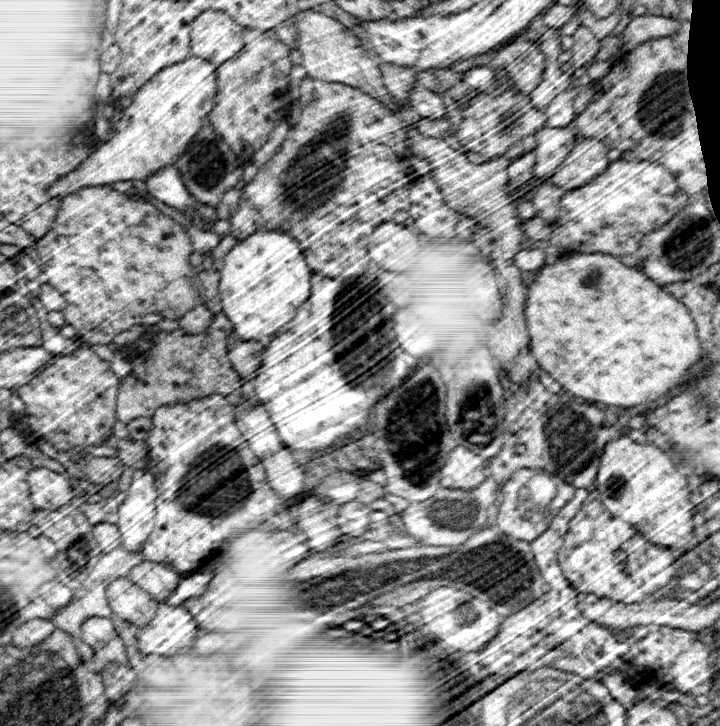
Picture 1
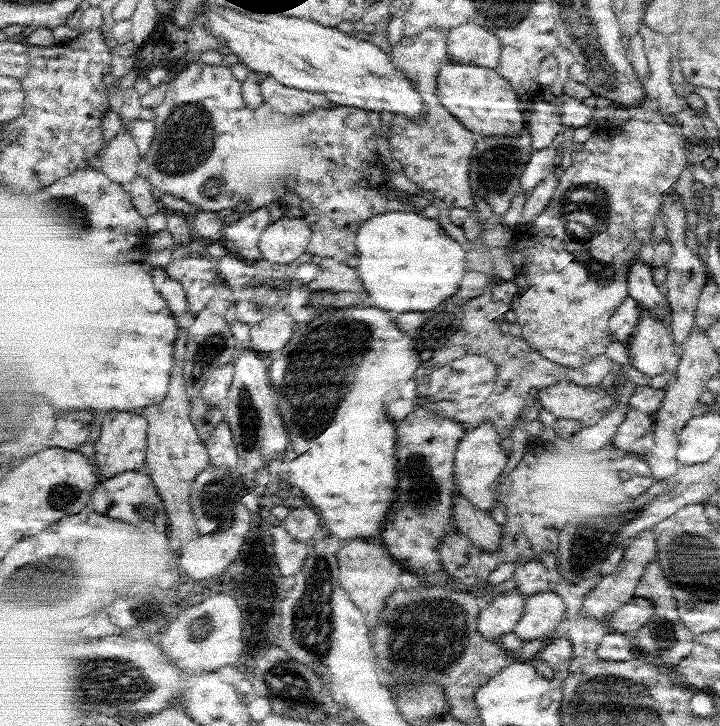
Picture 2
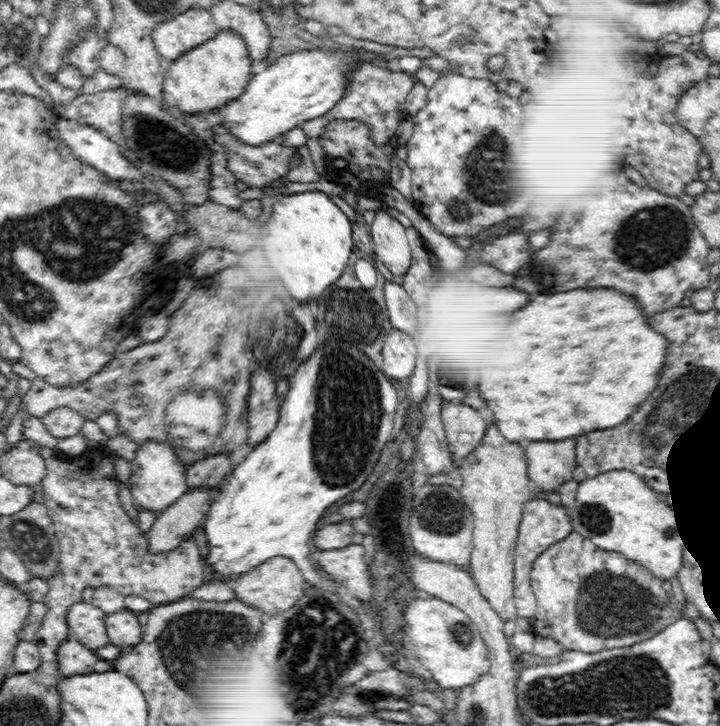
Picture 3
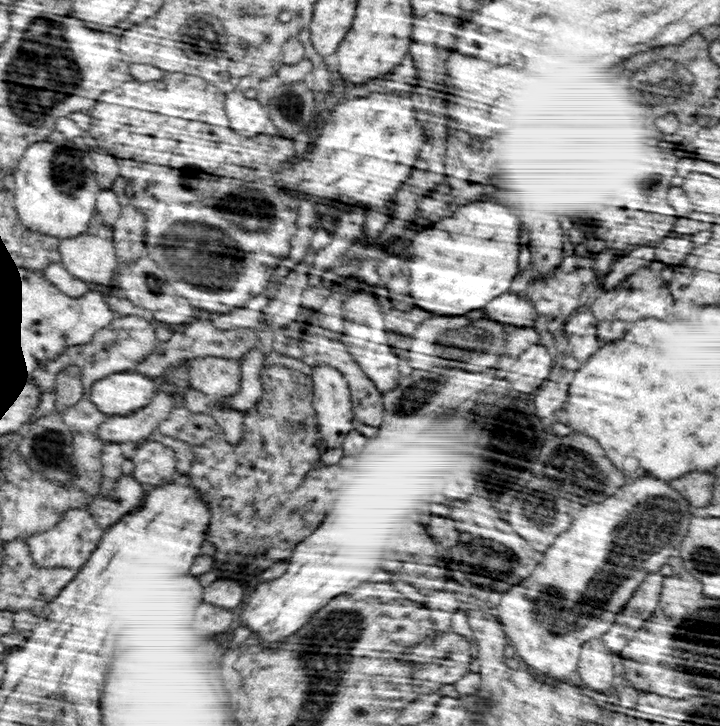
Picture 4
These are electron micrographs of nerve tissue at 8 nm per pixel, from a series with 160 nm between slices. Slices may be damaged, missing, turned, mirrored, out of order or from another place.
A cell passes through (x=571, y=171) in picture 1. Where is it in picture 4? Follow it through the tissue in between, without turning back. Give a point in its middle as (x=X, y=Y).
(x=713, y=198)

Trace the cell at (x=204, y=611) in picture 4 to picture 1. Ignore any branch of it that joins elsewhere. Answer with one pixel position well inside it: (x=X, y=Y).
(x=161, y=583)

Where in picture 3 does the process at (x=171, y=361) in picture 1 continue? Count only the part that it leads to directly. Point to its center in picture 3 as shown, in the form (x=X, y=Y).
(x=207, y=343)

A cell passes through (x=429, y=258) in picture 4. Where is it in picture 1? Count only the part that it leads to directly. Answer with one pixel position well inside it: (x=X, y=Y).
(x=266, y=281)

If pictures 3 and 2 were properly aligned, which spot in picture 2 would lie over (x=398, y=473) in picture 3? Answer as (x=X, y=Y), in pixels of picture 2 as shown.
(x=265, y=444)

